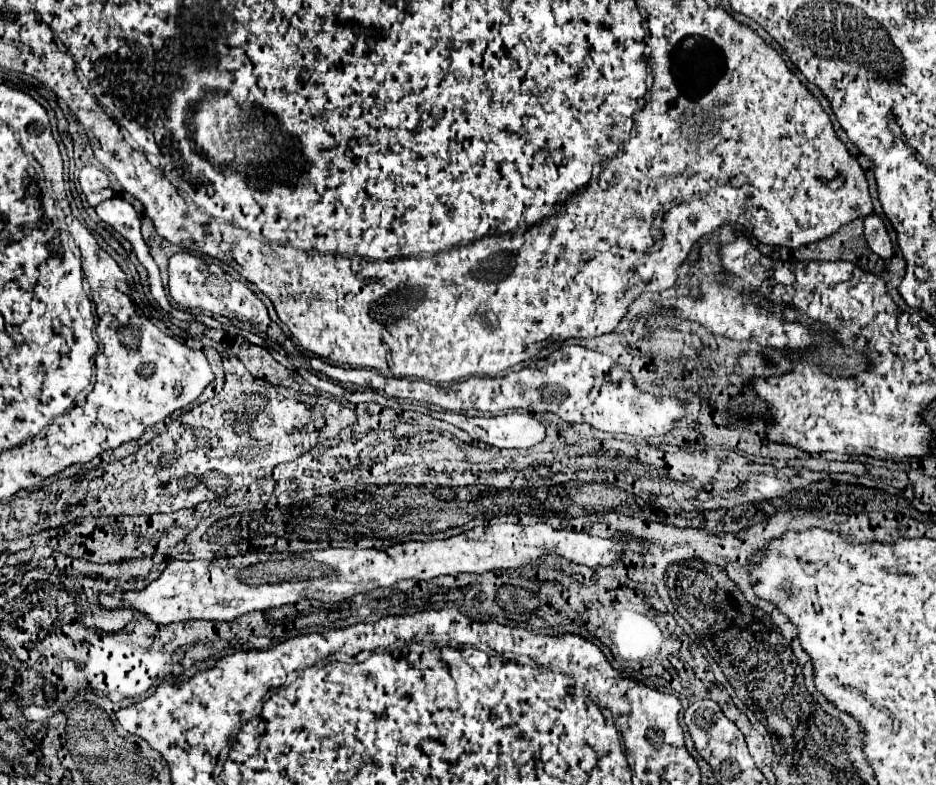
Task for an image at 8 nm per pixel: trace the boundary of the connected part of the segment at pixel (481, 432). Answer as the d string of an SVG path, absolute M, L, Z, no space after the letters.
M506 413L498 417L468 417L468 415L458 415L462 421L462 429L496 447L504 449L514 449L514 447L532 447L544 439L544 425L536 421L530 415L524 413Z

